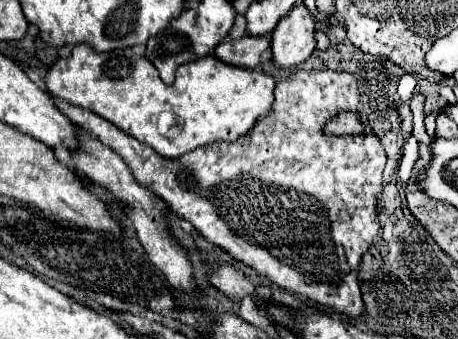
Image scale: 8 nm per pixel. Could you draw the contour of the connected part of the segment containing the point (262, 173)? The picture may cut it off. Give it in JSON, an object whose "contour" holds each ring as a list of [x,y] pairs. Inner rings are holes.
{"contour":[[[300,70],[300,72],[294,72],[290,74],[286,80],[280,80],[276,84],[276,90],[274,90],[274,108],[272,112],[260,120],[248,134],[240,136],[240,140],[234,140],[234,142],[216,142],[216,144],[208,144],[204,148],[196,148],[180,158],[162,158],[160,154],[152,152],[152,148],[148,148],[146,144],[140,144],[140,140],[136,140],[134,136],[128,136],[126,132],[120,132],[120,128],[116,128],[114,124],[108,124],[108,120],[100,120],[100,116],[96,116],[94,112],[88,112],[84,108],[76,108],[64,100],[58,100],[56,96],[48,94],[56,108],[58,110],[64,110],[64,114],[78,126],[86,128],[88,132],[92,132],[92,136],[96,136],[100,142],[104,142],[106,146],[114,148],[122,160],[130,166],[132,174],[136,176],[136,180],[140,180],[142,186],[148,186],[152,188],[158,196],[162,196],[164,200],[168,200],[172,212],[176,212],[178,216],[186,218],[208,242],[220,246],[222,250],[226,250],[230,256],[234,256],[236,260],[242,260],[244,264],[256,268],[258,272],[262,272],[264,276],[268,276],[272,282],[276,282],[278,286],[282,288],[288,288],[288,290],[294,290],[318,304],[324,304],[324,306],[330,306],[334,308],[336,312],[342,312],[350,318],[358,318],[364,310],[364,302],[360,298],[360,286],[358,286],[358,264],[360,264],[360,258],[364,252],[368,252],[374,236],[378,234],[380,230],[380,224],[378,224],[378,216],[376,216],[376,198],[378,194],[382,192],[382,170],[384,170],[384,164],[386,164],[386,154],[382,150],[382,144],[380,140],[374,136],[374,134],[368,134],[368,136],[332,136],[332,134],[326,134],[324,132],[324,126],[328,124],[328,120],[332,120],[332,116],[340,114],[340,112],[356,112],[360,114],[360,104],[362,104],[362,98],[360,98],[360,92],[358,92],[358,80],[356,80],[356,74],[352,72],[334,72],[334,70]]]}

